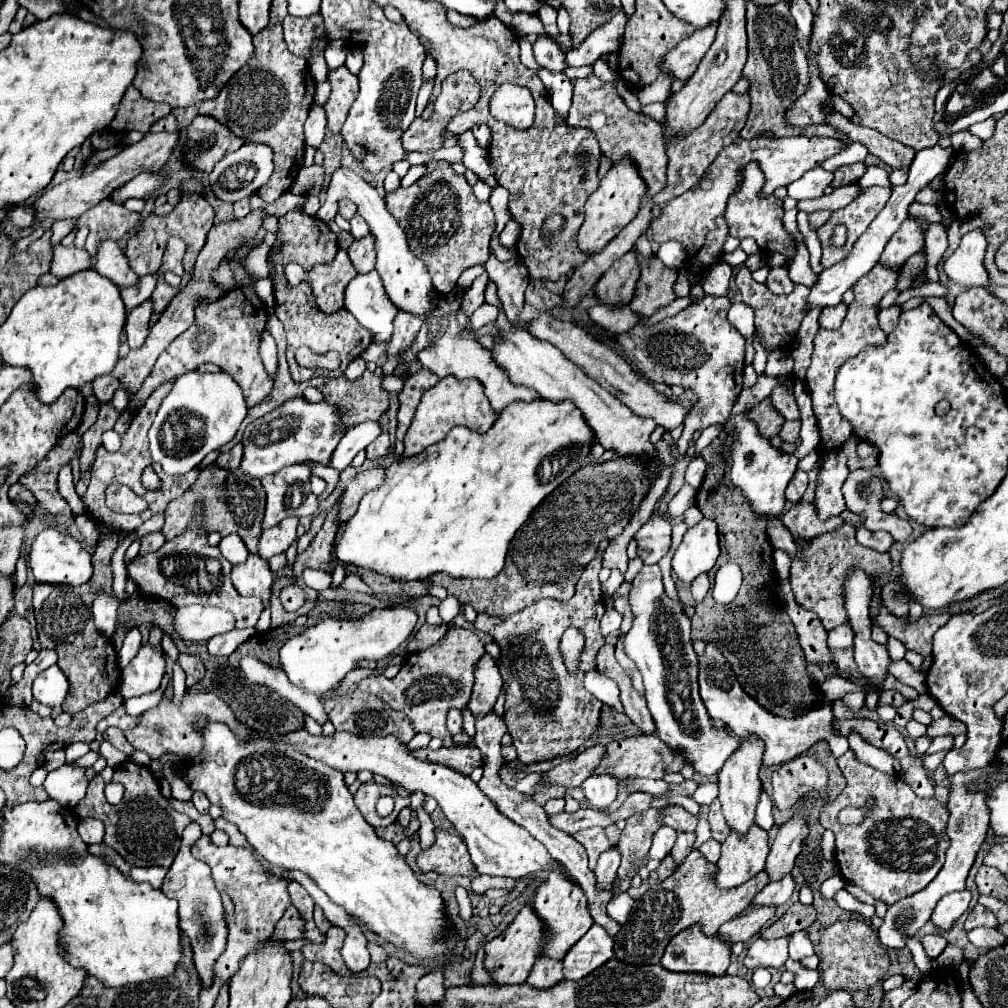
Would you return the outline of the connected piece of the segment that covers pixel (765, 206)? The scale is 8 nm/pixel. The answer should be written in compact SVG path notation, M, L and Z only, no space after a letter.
M751 162L751 166L747 166L743 176L745 176L745 180L743 180L743 186L741 186L739 194L735 194L735 198L731 198L731 202L727 204L725 218L727 218L727 224L729 224L729 232L731 232L731 236L737 236L737 238L753 238L765 254L773 254L773 252L783 254L785 256L785 266L789 268L793 256L797 254L797 244L783 230L783 222L781 222L783 202L775 196L759 198L759 190L763 188L763 172L753 162Z

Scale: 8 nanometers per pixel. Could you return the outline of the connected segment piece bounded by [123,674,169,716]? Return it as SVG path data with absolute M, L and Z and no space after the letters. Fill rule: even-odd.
M165 674L161 682L161 686L157 691L151 694L145 694L143 696L133 697L124 700L123 705L125 711L131 716L137 716L157 706L157 704L159 704L159 702L161 701L162 693L164 693L168 682L169 676L168 674Z

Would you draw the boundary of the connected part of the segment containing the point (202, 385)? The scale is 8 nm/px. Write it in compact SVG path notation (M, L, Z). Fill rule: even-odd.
M187 372L181 376L173 390L165 396L155 422L149 430L151 456L155 462L163 466L167 474L187 474L193 470L209 452L221 448L231 442L247 414L243 392L239 384L227 372L201 374ZM199 432L201 432L201 448L199 448Z

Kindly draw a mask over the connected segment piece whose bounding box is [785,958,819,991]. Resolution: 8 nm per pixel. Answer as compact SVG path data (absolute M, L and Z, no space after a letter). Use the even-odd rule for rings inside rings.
M791 958L785 962L785 968L795 974L794 984L798 991L811 990L819 981L819 973L817 970L807 969L801 966L800 962L795 962Z

